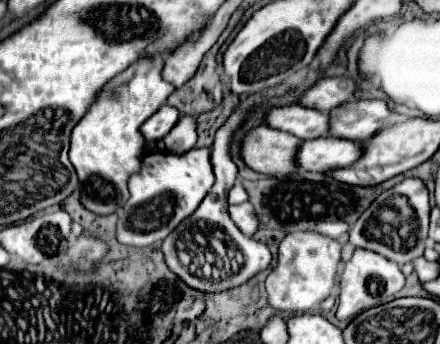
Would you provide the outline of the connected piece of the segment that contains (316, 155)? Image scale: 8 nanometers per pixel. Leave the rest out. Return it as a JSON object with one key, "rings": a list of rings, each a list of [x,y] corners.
{"rings":[[[324,136],[316,140],[302,142],[298,150],[298,166],[310,172],[330,172],[346,168],[362,158],[364,146],[360,142],[350,142],[344,138]]]}

